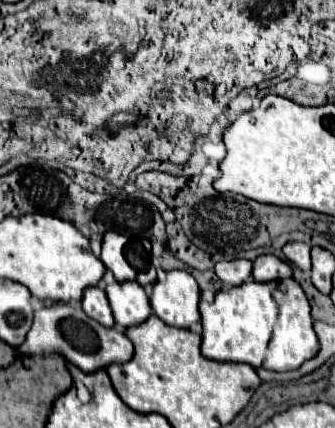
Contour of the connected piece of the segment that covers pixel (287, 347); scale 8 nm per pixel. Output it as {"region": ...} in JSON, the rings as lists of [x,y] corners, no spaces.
{"region":[[[249,279],[241,287],[221,289],[213,301],[199,303],[203,357],[213,361],[239,361],[255,369],[297,369],[319,351],[309,311],[309,301],[301,285],[293,279],[271,283],[257,283]]]}

